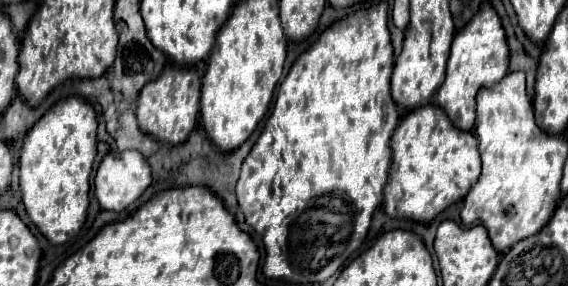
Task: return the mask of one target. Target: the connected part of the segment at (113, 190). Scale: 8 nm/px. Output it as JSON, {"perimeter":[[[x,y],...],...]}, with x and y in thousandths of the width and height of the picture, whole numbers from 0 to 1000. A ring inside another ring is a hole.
{"perimeter":[[[243,528],[190,535],[165,619],[176,731],[222,731],[257,668],[264,633],[264,577]]]}

